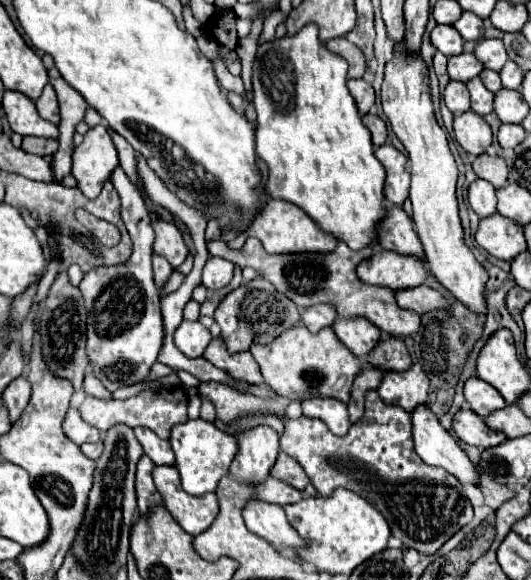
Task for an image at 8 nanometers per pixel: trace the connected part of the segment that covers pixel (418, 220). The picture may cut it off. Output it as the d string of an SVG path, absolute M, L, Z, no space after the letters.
M402 46L394 54L394 60L386 64L386 74L382 82L382 108L392 124L394 134L408 152L408 168L412 174L412 222L416 234L424 244L424 252L428 256L428 266L432 274L468 310L476 314L486 314L484 288L488 282L488 272L474 258L474 254L468 250L464 242L456 202L458 168L448 148L446 132L438 126L434 118L434 106L428 88L428 70L420 56L402 54Z

